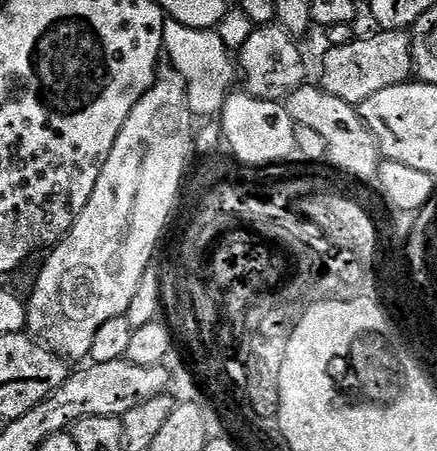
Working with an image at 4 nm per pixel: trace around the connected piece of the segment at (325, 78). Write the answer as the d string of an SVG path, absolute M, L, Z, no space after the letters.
M378 30L375 36L355 38L344 46L330 46L322 60L320 87L344 102L360 106L372 94L388 90L388 86L407 83L411 79L414 60L410 50L410 37L402 30Z

